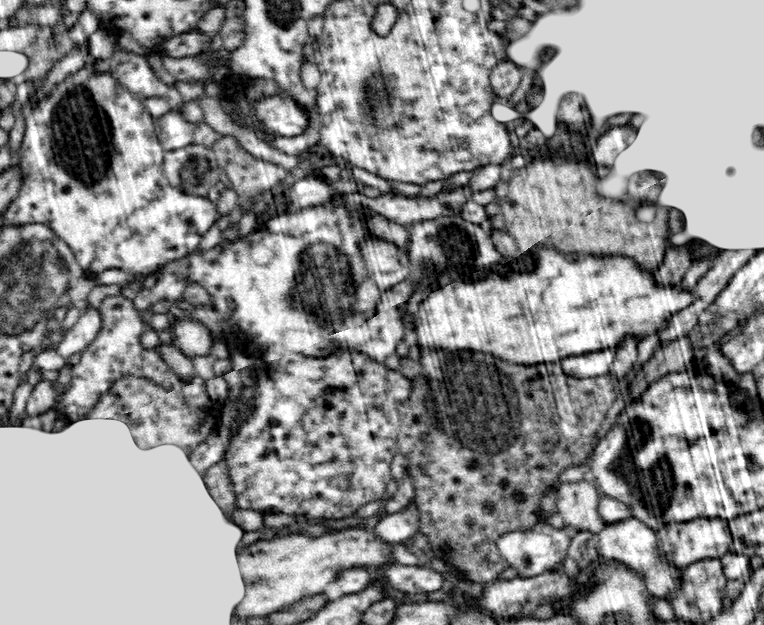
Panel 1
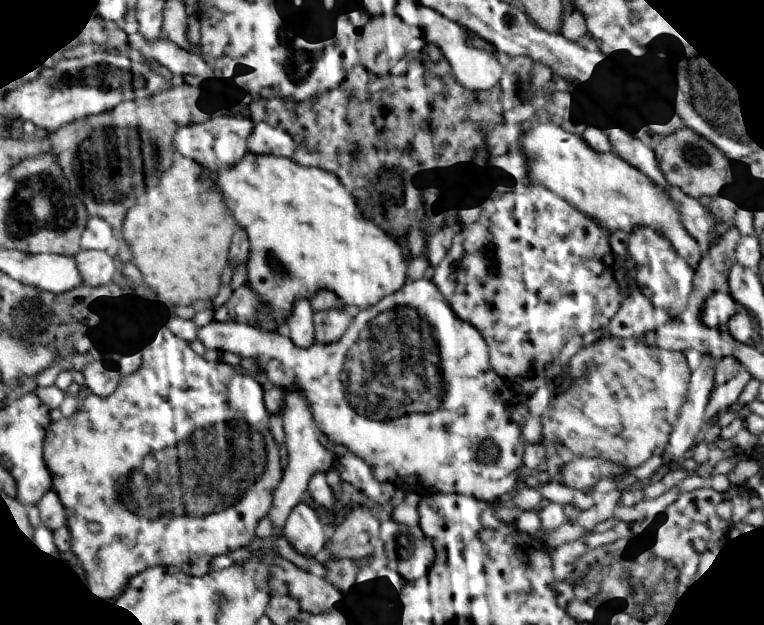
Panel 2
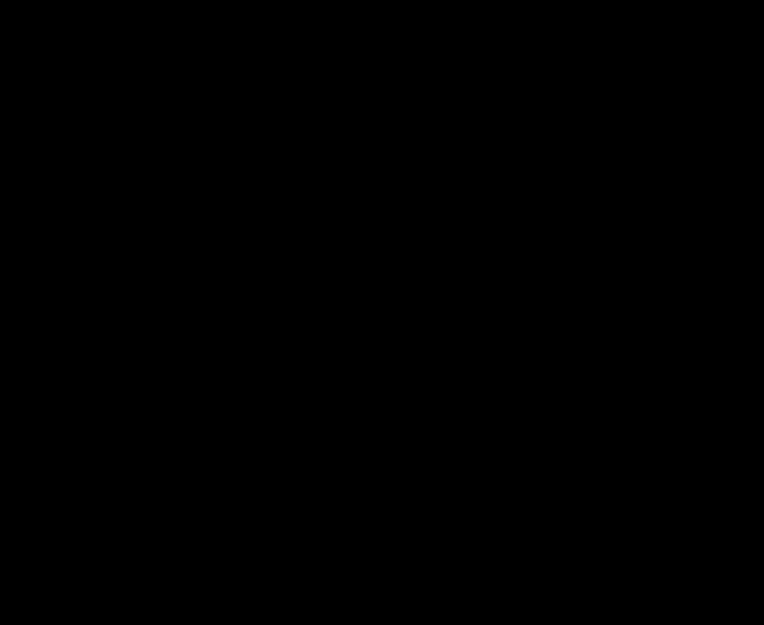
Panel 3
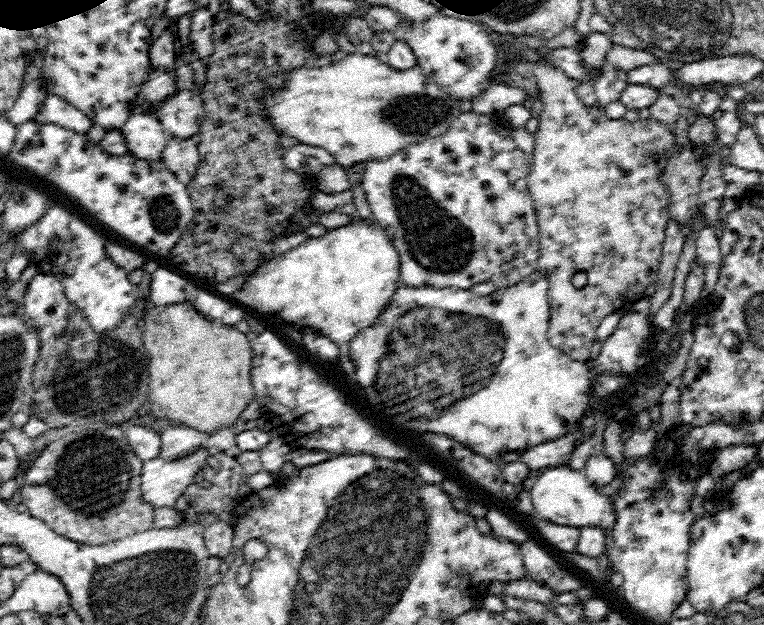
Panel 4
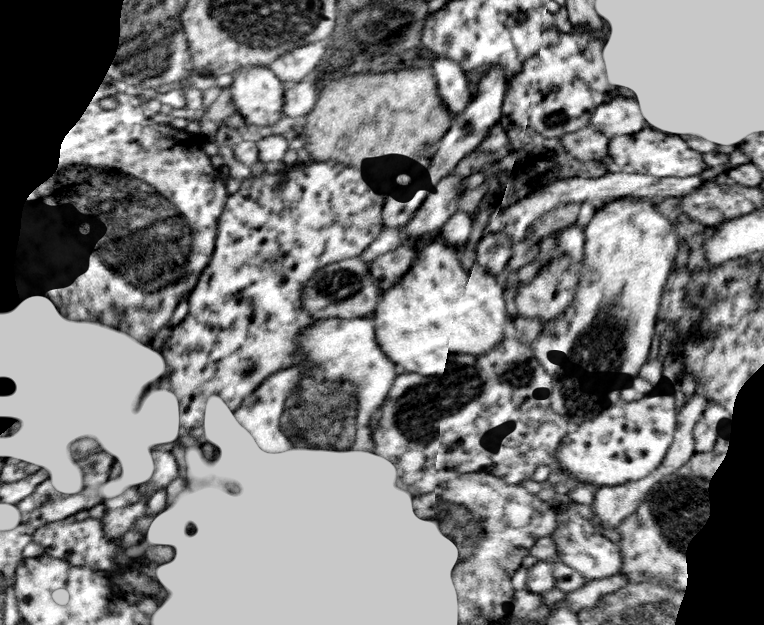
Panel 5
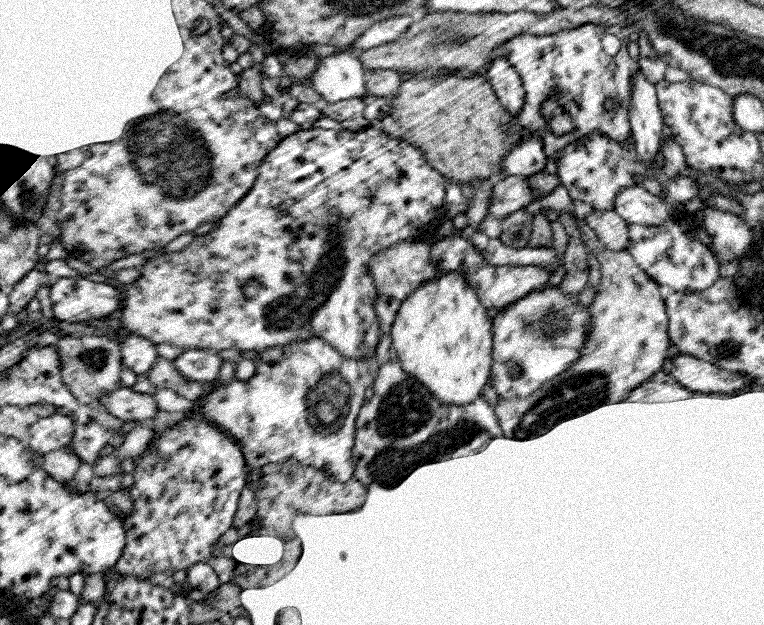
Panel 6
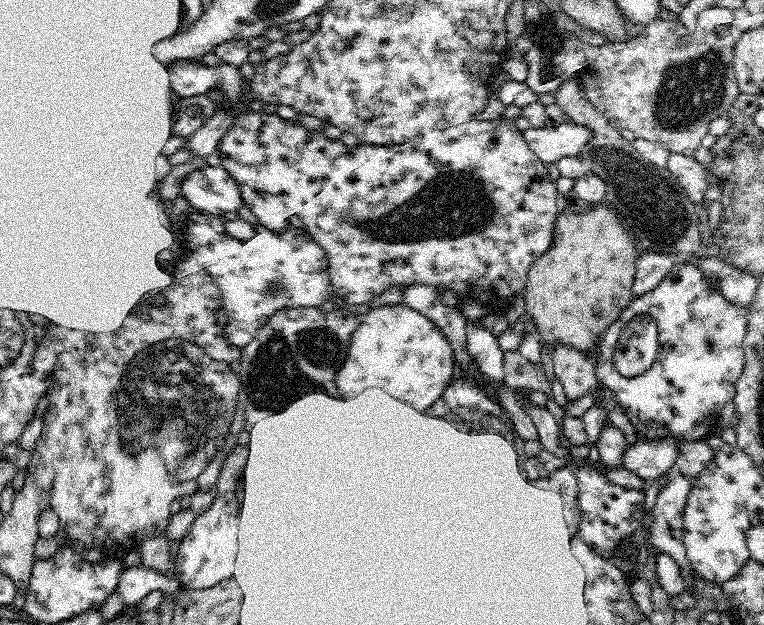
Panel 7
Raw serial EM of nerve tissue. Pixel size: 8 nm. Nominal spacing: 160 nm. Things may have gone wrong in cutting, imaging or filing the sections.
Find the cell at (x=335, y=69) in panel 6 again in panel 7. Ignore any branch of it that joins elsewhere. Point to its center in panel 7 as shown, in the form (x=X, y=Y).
(x=549, y=143)

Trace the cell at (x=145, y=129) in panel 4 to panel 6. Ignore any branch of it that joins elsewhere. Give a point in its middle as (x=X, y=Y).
(x=636, y=205)

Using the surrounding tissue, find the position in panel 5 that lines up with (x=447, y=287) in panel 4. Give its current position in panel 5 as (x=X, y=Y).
(x=393, y=407)

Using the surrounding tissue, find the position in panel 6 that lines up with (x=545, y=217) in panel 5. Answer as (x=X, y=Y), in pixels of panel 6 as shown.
(x=555, y=289)

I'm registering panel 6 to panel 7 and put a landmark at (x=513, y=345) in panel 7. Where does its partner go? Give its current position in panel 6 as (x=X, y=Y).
(x=488, y=227)

